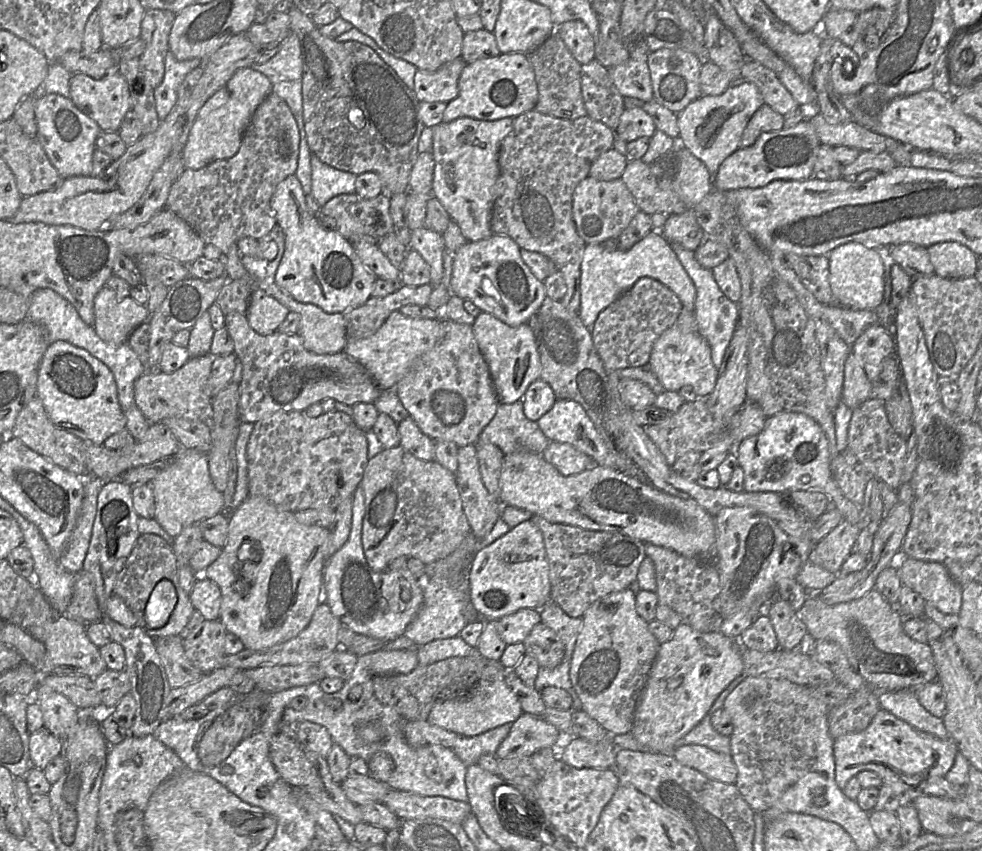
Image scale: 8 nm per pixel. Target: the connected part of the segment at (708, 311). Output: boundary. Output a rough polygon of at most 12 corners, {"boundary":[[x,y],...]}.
{"boundary":[[672,250],[694,284],[693,312],[718,370],[738,325],[722,293],[694,251]]}

